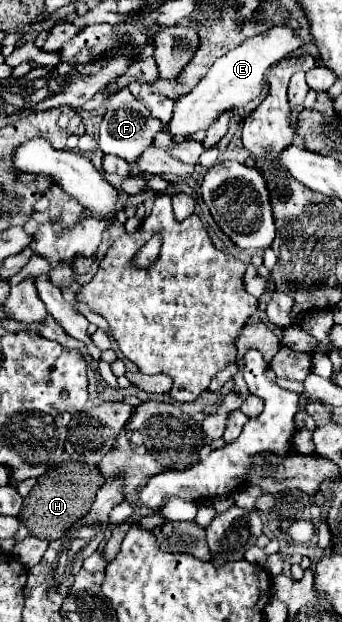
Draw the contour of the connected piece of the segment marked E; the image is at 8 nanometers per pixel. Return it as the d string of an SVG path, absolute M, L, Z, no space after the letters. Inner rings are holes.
M277 25L277 27L271 27L263 35L243 41L239 47L235 47L227 55L219 57L213 63L213 67L209 69L209 73L193 87L193 91L183 95L177 101L173 119L169 123L171 133L187 137L197 131L205 131L213 123L213 119L217 119L223 111L233 109L235 105L245 105L247 101L255 99L261 93L267 69L271 65L279 63L281 59L285 59L291 51L295 51L301 45L303 45L303 41L293 33L293 29L289 29L285 25Z

